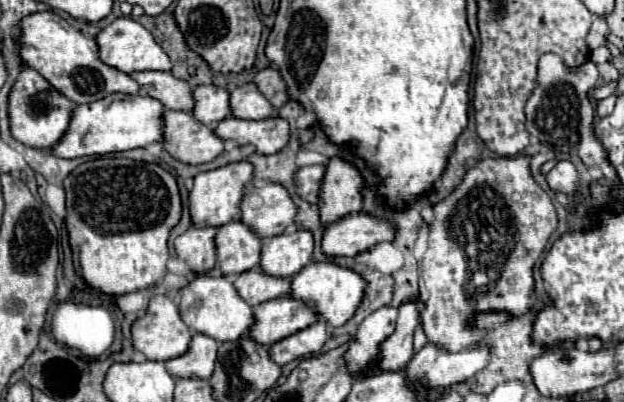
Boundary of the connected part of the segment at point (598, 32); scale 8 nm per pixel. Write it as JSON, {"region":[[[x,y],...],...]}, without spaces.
{"region":[[[598,16],[598,18],[592,22],[590,32],[588,32],[588,36],[586,36],[588,48],[590,48],[590,50],[596,50],[596,48],[606,40],[606,34],[608,34],[608,26],[606,26],[604,18]]]}

